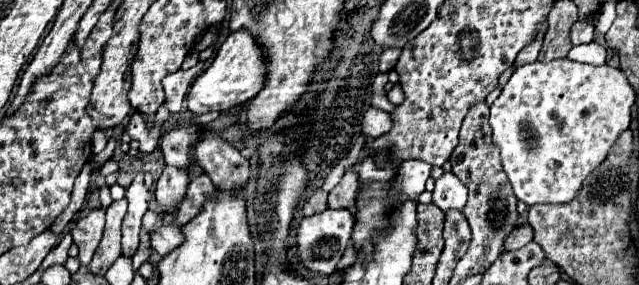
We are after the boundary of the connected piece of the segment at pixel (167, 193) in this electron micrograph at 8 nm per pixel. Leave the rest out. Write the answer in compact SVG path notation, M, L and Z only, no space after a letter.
M166 165L158 183L156 183L156 201L160 203L160 207L164 209L166 215L170 215L178 203L182 201L186 187L188 187L188 171L174 167L174 165Z

